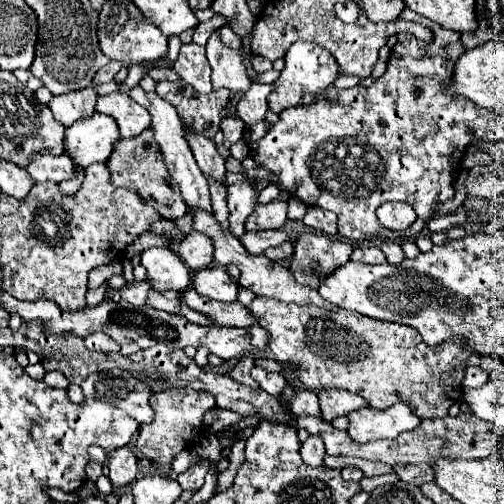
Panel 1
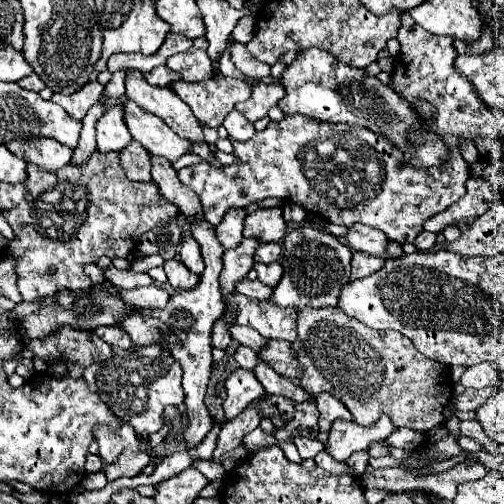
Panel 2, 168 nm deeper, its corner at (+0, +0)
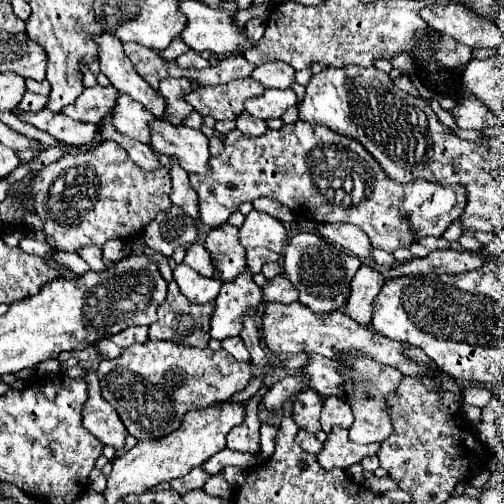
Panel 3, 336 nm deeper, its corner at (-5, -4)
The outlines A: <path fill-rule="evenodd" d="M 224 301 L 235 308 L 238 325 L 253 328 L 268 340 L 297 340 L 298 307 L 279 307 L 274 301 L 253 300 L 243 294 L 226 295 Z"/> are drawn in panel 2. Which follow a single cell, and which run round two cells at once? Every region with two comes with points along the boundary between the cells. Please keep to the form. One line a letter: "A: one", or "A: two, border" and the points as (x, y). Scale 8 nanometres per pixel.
A: one

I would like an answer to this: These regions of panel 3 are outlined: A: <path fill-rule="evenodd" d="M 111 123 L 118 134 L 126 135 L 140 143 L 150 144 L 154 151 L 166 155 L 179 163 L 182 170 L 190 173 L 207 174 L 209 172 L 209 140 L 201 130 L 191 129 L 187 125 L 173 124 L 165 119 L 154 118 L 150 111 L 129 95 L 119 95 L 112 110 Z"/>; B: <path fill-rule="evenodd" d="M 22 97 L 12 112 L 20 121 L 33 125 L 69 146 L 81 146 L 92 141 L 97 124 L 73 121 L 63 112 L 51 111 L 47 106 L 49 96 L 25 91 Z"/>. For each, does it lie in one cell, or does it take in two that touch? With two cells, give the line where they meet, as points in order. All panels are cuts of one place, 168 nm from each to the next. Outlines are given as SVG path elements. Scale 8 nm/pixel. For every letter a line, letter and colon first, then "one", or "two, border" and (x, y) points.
A: two, border (155, 118), (147, 124), (149, 128), (149, 143)
B: two, border (46, 106), (32, 112), (20, 112), (17, 115)

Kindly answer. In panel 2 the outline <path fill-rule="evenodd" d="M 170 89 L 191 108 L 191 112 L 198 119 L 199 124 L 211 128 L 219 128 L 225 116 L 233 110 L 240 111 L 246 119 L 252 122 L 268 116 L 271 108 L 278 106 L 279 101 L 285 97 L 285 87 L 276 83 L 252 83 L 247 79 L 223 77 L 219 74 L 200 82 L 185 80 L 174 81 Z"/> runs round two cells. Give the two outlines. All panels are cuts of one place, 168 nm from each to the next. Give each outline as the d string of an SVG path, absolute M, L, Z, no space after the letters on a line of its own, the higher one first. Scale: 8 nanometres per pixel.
M219 74L200 82L174 81L170 89L191 108L199 124L219 128L237 102L251 98L252 82Z
M253 83L250 99L237 102L234 110L240 111L246 119L252 122L268 116L271 108L278 106L285 97L285 87L276 83Z

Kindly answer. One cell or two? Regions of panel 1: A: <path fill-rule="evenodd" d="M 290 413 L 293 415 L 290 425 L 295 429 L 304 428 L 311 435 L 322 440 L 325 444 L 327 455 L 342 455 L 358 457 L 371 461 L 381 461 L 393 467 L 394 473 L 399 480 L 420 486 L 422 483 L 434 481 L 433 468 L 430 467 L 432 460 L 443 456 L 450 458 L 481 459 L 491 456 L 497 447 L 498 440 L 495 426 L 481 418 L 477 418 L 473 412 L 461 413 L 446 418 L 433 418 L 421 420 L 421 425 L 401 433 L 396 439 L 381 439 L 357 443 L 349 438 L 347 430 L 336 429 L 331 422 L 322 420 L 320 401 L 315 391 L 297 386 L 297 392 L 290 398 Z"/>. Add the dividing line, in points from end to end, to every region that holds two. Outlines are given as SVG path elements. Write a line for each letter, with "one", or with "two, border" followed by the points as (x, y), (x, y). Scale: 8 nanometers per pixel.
A: two, border (293, 416), (316, 415), (320, 417)

